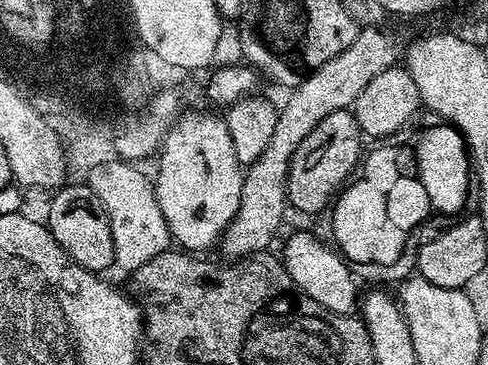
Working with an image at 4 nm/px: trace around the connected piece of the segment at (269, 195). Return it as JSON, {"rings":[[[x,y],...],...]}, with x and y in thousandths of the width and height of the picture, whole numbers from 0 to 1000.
{"rings":[[[756,68],[734,77],[727,107],[711,140],[695,140],[686,162],[670,162],[662,184],[639,189],[598,247],[600,255],[574,290],[564,337],[564,359],[555,367],[555,392],[531,425],[520,452],[500,466],[502,499],[494,515],[490,578],[482,600],[453,647],[449,682],[463,693],[463,707],[484,710],[510,704],[516,693],[539,693],[568,649],[576,627],[576,603],[584,595],[584,573],[592,562],[588,490],[592,449],[621,381],[670,315],[697,299],[715,299],[732,279],[732,263],[768,216],[768,205],[807,186],[824,153],[824,126],[814,126],[814,101],[789,79],[770,79]]]}

